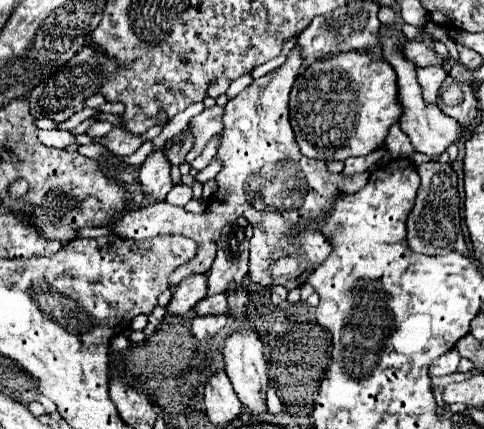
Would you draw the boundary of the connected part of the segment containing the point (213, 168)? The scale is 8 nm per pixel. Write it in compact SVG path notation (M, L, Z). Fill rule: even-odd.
M212 158L212 162L210 162L202 172L198 172L196 180L198 180L198 182L208 182L208 180L212 180L220 170L222 170L222 160L220 160L220 158Z

